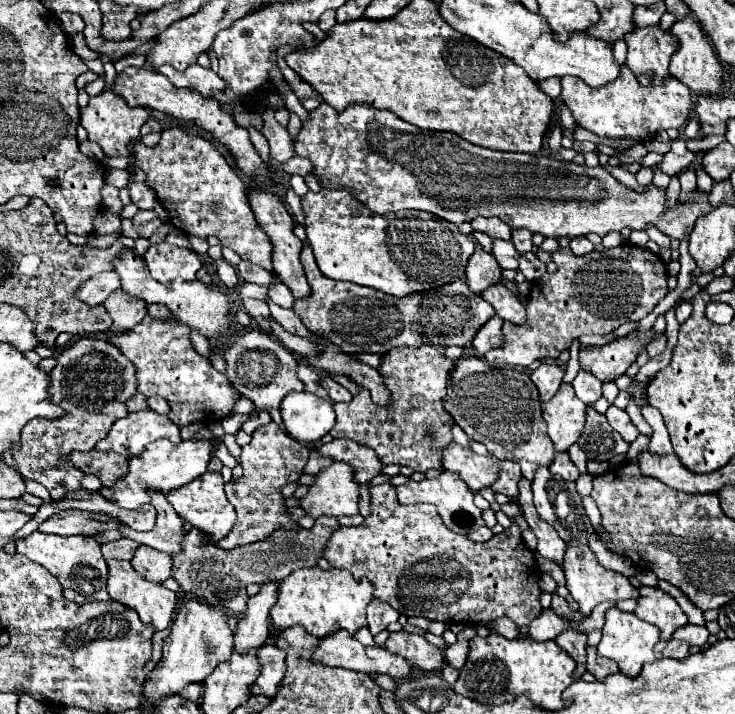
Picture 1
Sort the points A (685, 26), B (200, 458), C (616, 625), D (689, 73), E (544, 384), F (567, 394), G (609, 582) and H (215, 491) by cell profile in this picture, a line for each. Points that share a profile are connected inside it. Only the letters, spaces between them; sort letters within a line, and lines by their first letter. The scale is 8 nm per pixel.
A D
B
C
E
F
G
H

